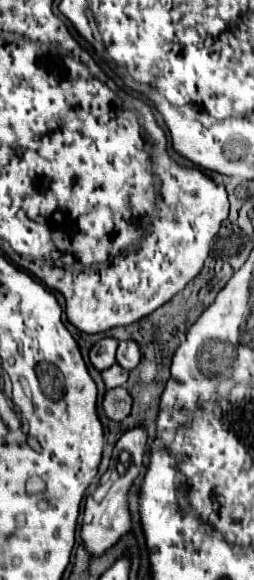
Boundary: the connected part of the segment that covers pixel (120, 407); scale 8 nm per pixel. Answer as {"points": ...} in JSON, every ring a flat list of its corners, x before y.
{"points":[[124,386,122,388,112,388,104,394,102,410,104,410,106,418,110,418,114,422,124,420,130,414,130,406,132,406,132,398,130,398,130,394]]}

